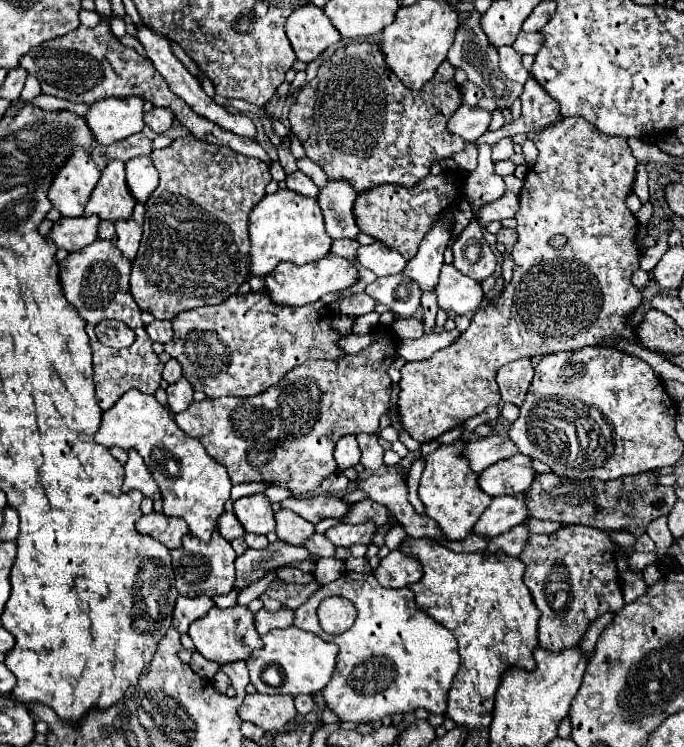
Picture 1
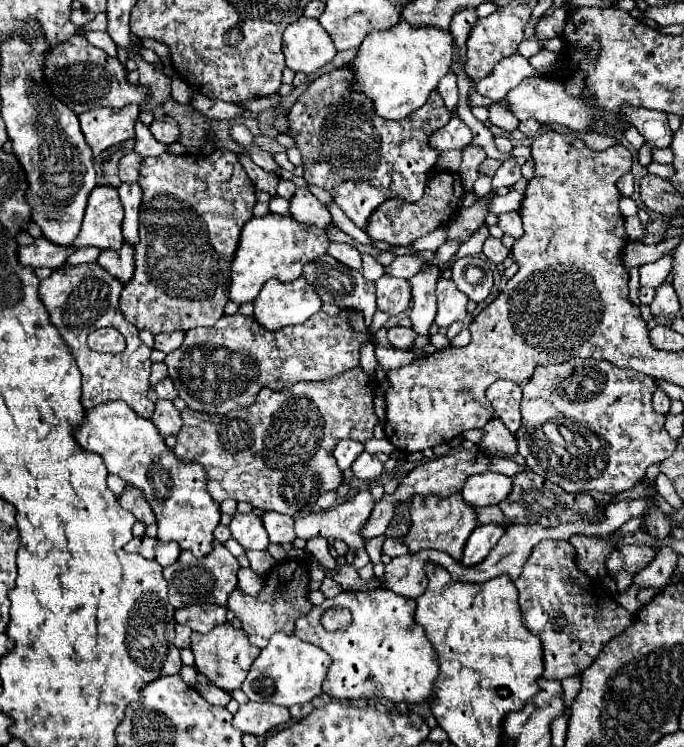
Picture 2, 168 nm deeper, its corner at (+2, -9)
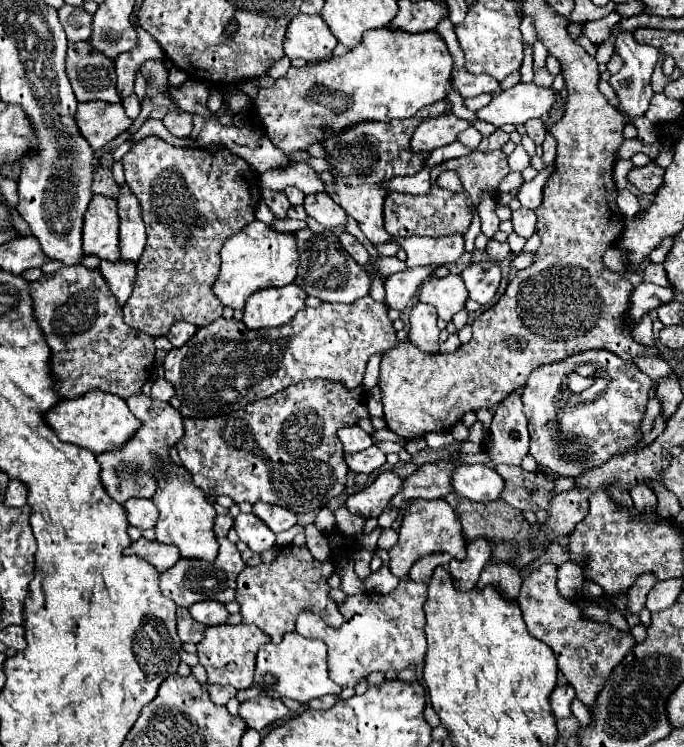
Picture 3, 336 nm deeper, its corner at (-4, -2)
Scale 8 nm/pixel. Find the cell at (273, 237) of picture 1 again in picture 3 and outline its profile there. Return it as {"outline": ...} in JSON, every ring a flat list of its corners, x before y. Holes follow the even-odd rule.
{"outline":[[253,221,243,231,239,231,239,235,233,235,223,245,219,275,211,291,221,301,221,305,237,311,243,309,243,303,255,291,267,287,285,287,293,283,297,275,297,263,299,263,299,253,295,247,293,233,277,233,269,225,261,221]]}

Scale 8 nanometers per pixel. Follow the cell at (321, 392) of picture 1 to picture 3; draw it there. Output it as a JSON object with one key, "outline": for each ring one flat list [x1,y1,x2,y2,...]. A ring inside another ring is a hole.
{"outline":[[313,379,291,385,271,397,259,399,231,415,211,419,185,419,185,435,177,443,179,459,189,471,193,485,197,485,207,495,229,495,235,503,265,501,281,505,295,515,317,511,345,489,349,469,343,463,343,449,341,441,337,439,337,431,341,427,355,425,359,417,369,417,363,399,365,391,361,385,355,391,347,391,339,383]]}

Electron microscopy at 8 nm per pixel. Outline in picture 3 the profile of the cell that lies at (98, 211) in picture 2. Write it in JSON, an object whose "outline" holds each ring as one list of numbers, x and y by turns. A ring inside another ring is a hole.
{"outline":[[95,195,83,219,83,251,105,261,119,259,119,217,115,199]]}

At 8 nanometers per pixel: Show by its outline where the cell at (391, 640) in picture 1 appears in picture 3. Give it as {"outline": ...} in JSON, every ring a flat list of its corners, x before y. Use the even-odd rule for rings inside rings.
{"outline":[[401,581,399,587,389,595,361,593,351,595,339,603,339,611,345,623,339,629,331,629,319,619,319,615,303,613,297,619,297,633,309,639,321,639,329,647,329,675,341,687,355,687,361,677,371,671,403,669,407,665,417,667,425,661,425,615,423,605,427,599,427,585,415,581]]}

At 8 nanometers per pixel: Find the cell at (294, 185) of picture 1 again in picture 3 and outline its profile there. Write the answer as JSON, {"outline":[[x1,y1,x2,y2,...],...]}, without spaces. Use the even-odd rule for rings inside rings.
{"outline":[[325,193,325,195,307,195,305,197,307,215,315,217,325,229,337,229,347,225,347,213]]}

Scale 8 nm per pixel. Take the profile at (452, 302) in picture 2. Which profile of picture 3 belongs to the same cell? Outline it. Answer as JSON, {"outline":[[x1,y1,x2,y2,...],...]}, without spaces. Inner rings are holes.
{"outline":[[461,275,427,279,419,289,419,301,433,305,443,321,451,321,451,317,465,307,467,289]]}

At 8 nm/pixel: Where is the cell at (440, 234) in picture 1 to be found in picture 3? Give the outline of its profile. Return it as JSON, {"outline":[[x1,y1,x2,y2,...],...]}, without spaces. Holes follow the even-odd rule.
{"outline":[[417,303,413,307,407,339,427,355,439,353,439,327,433,307,425,303]]}

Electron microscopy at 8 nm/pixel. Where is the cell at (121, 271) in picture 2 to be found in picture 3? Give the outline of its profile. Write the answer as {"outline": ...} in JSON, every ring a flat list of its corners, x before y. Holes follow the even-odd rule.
{"outline":[[101,263,99,271,109,285,109,291,115,295,117,305,123,307,131,297,135,283,135,265,133,263]]}

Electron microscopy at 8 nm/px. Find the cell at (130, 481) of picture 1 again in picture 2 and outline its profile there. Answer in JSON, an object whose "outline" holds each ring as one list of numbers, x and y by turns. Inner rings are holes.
{"outline":[[125,486,123,494,119,496,119,504,129,510,131,514,135,514,137,520,143,520,145,524,153,524,155,522,155,514,153,508,149,506,149,502,145,500,145,494,133,486]]}

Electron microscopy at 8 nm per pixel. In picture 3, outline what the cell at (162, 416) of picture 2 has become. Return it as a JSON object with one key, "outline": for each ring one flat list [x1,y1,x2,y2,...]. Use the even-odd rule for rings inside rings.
{"outline":[[135,393,127,397,127,405,131,413,141,421,139,431,135,431,135,435,115,451,105,451,95,455,97,463,101,465,101,473,99,473,101,485,111,495,111,499,115,499,121,505,131,497,151,499,155,495,157,491,155,473,171,463,169,449,175,447,177,441,183,437,183,417,169,403,165,401,155,403,155,399,149,399,143,393]]}

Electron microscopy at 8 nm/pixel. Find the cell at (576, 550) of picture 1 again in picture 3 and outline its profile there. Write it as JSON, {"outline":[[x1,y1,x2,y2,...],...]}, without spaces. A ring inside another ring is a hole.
{"outline":[[543,565,541,569,533,571,523,581,517,603,523,611,523,619,527,623,529,633,553,649,553,653,559,661,559,671,575,687,577,699,583,701,583,705,587,709,591,709,599,691,607,683,607,677,611,675,611,671,635,647,635,639,633,639,633,635,623,633,617,627,611,627,607,623,583,619,581,609,575,605,575,601,565,601,559,597,555,581,557,581,557,567],[579,647,583,647,587,651,587,657,579,657,579,653,577,653]]}

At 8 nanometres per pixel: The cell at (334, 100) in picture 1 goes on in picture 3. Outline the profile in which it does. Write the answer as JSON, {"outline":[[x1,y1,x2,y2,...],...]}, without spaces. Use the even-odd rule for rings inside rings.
{"outline":[[445,101,425,107,421,117,415,115,415,119,407,119,403,123,361,123,359,127,351,127,339,135,327,135,327,143,323,143,323,147,335,175,335,183,327,185,327,193,357,221,359,229,373,245,389,243,393,239,383,227,383,201,387,191,381,183,395,175,413,175,423,167,425,155,411,155,411,151,403,151,403,147,407,147,407,139,411,139,411,131,415,131,421,119,431,119,441,113,445,113]]}

